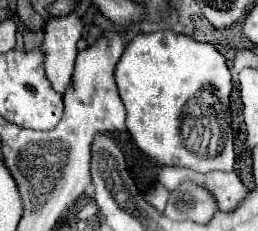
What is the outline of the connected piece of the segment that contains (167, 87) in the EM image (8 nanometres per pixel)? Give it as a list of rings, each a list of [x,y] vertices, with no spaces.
[[[172,31],[140,33],[126,47],[116,65],[116,85],[126,107],[126,127],[136,147],[158,165],[186,167],[196,173],[232,171],[234,145],[230,123],[230,91],[232,75],[226,59],[214,45],[198,43],[186,35],[174,35]]]

